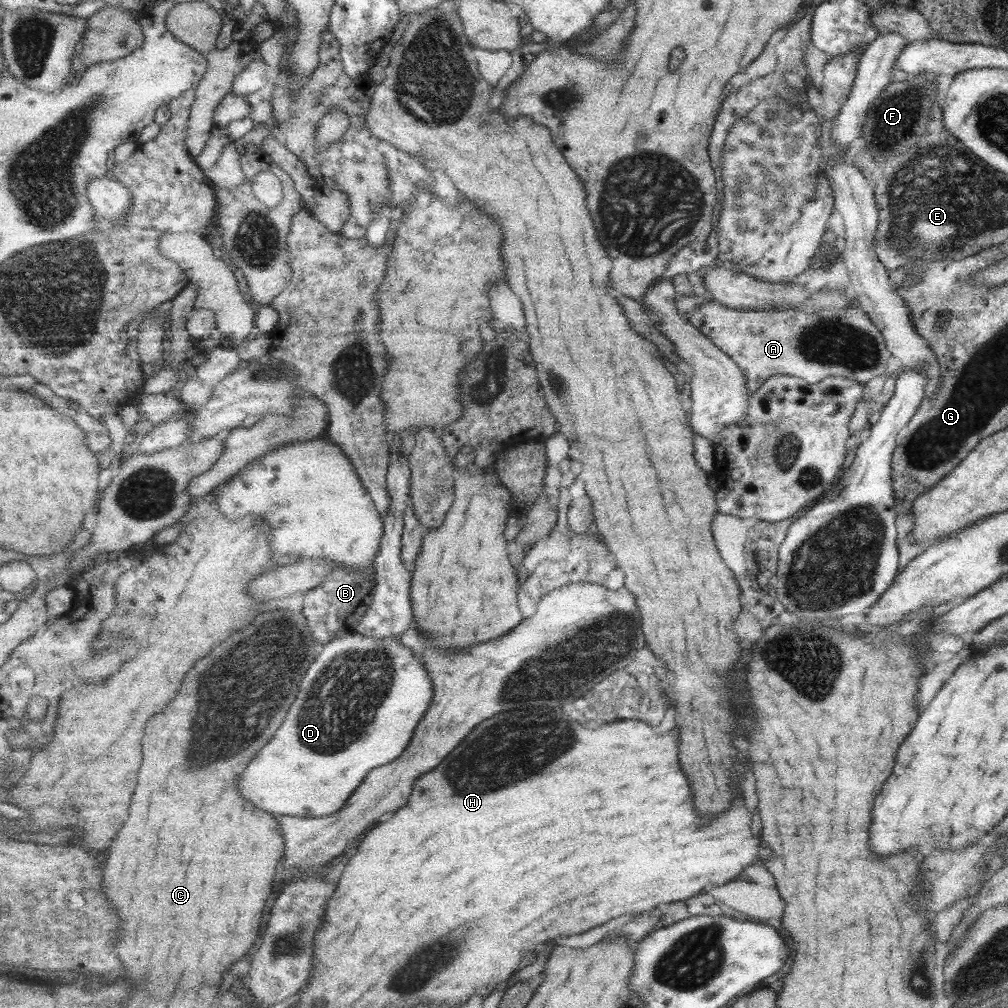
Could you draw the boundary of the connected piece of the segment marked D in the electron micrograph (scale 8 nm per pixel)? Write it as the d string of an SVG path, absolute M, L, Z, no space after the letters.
M357 630L355 636L335 638L309 668L303 678L299 700L287 714L287 722L275 734L277 738L263 748L263 754L251 760L251 768L243 772L239 788L247 800L259 804L259 808L267 812L281 812L277 814L279 816L321 817L335 814L348 803L374 768L392 763L403 754L433 702L434 680L423 657L401 645L399 638L376 639L363 636Z

